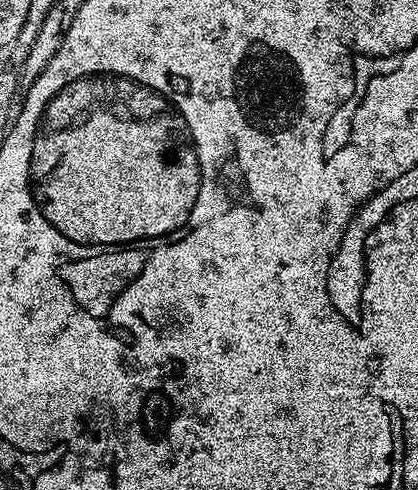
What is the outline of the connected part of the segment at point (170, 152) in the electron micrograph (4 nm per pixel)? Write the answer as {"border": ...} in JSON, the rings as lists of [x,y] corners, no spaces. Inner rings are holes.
{"border":[[[107,74],[84,76],[80,80],[70,82],[48,103],[48,107],[44,110],[44,119],[40,130],[34,138],[34,154],[28,167],[28,174],[32,186],[32,196],[36,199],[38,210],[44,215],[46,222],[50,222],[50,226],[54,226],[54,230],[58,230],[66,238],[79,244],[128,246],[143,241],[140,240],[142,238],[152,240],[179,233],[187,225],[200,189],[200,163],[196,146],[192,143],[192,135],[188,133],[186,122],[173,108],[172,103],[154,89],[137,84],[135,80],[126,80],[123,76]]]}

